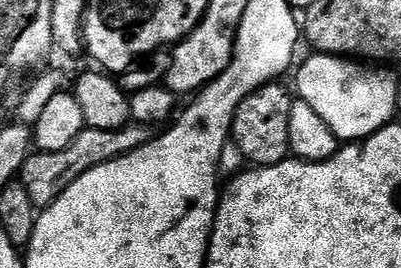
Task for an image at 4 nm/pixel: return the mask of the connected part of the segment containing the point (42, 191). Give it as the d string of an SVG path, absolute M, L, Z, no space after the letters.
M130 121L126 126L118 129L96 129L87 126L86 130L80 133L80 137L72 141L68 149L63 151L35 150L30 154L22 167L20 182L24 185L24 189L28 189L28 197L32 197L34 206L45 209L56 201L56 197L60 197L60 193L64 193L64 189L68 189L68 185L72 185L72 181L76 181L76 177L88 173L88 169L96 165L132 153L137 147L143 147L150 142L151 138L151 128L144 123Z

